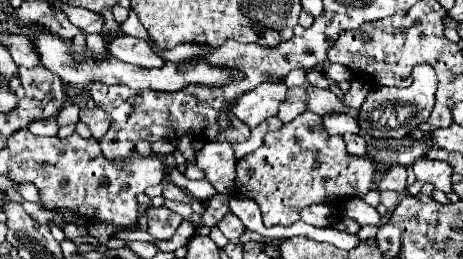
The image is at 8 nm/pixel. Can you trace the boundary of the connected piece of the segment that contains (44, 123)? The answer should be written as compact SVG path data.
M49 118L49 120L37 120L29 126L29 132L33 132L35 136L55 136L57 134L57 122L55 118Z

